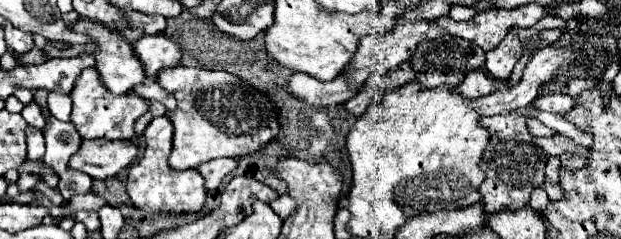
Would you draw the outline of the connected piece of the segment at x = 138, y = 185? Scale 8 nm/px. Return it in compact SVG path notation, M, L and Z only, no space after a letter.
M167 116L153 118L145 128L145 152L143 158L129 168L127 194L135 208L141 208L151 214L183 214L183 212L199 212L205 204L205 180L197 170L175 172L167 166L167 158L171 152L173 126Z

